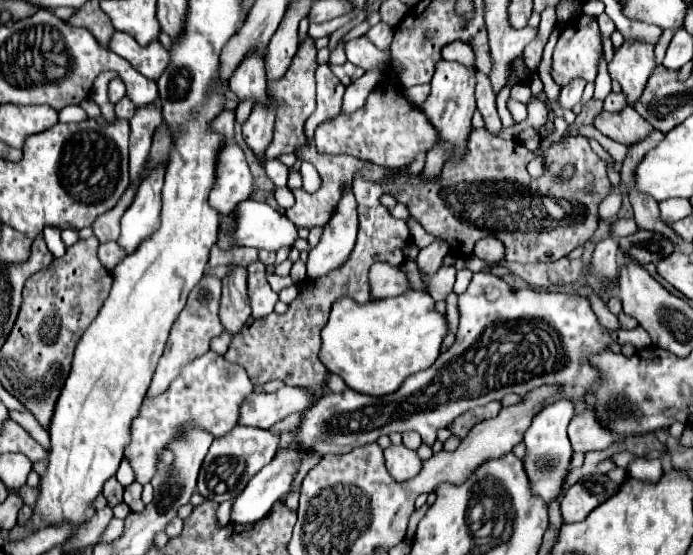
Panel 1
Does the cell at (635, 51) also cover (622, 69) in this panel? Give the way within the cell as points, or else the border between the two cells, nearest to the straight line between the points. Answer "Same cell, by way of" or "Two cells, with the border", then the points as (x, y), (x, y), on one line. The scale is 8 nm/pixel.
Same cell, by way of (628, 59)

